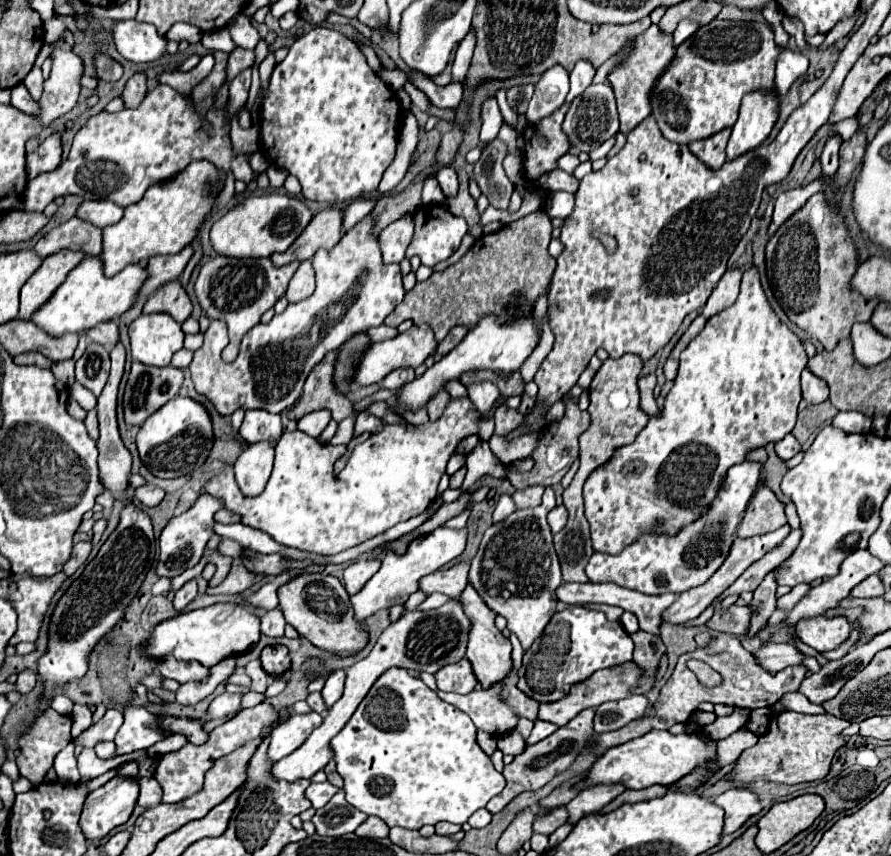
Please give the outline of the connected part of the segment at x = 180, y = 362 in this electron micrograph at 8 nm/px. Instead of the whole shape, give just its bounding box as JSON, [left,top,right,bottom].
[171,349,193,369]

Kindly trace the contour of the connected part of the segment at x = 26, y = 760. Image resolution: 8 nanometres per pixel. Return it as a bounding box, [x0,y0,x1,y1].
[17,709,73,785]

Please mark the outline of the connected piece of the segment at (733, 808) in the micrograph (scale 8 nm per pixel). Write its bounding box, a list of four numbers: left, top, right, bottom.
[715,789,763,833]

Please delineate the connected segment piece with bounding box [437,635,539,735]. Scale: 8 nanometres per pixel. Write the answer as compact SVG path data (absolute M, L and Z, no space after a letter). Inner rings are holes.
M511 635L509 639L511 639L511 643L513 643L513 671L509 673L509 677L507 677L507 681L505 681L503 685L495 685L493 689L471 691L471 693L467 693L467 695L443 693L443 691L437 693L445 703L451 703L453 707L457 707L457 709L461 709L463 713L467 713L467 715L471 717L471 721L475 723L477 729L483 729L483 731L487 731L487 733L491 733L491 735L501 735L501 733L513 729L519 717L525 717L525 719L535 721L537 709L539 709L539 703L537 703L537 701L529 699L525 693L521 693L521 691L517 689L517 669L521 667L523 647L521 647L521 643L519 643L519 639L517 639L515 635Z

